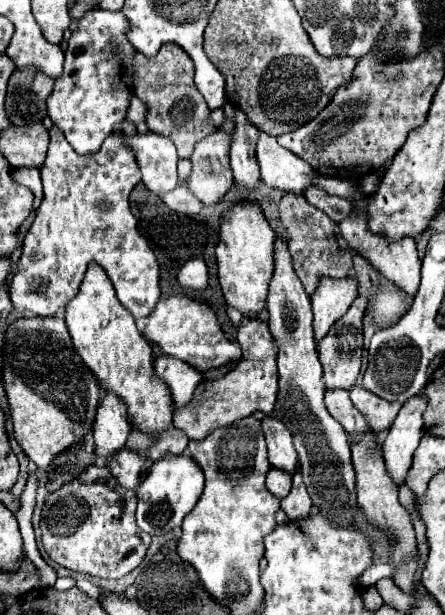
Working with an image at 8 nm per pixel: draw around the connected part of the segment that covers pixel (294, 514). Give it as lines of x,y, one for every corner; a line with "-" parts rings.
294,472
292,490
282,500
282,510
286,512
286,516
290,520
298,520
298,518
306,518
308,516
310,506
312,506
312,502
310,502
310,496
306,492
306,486
302,482
302,476
300,476
300,472

